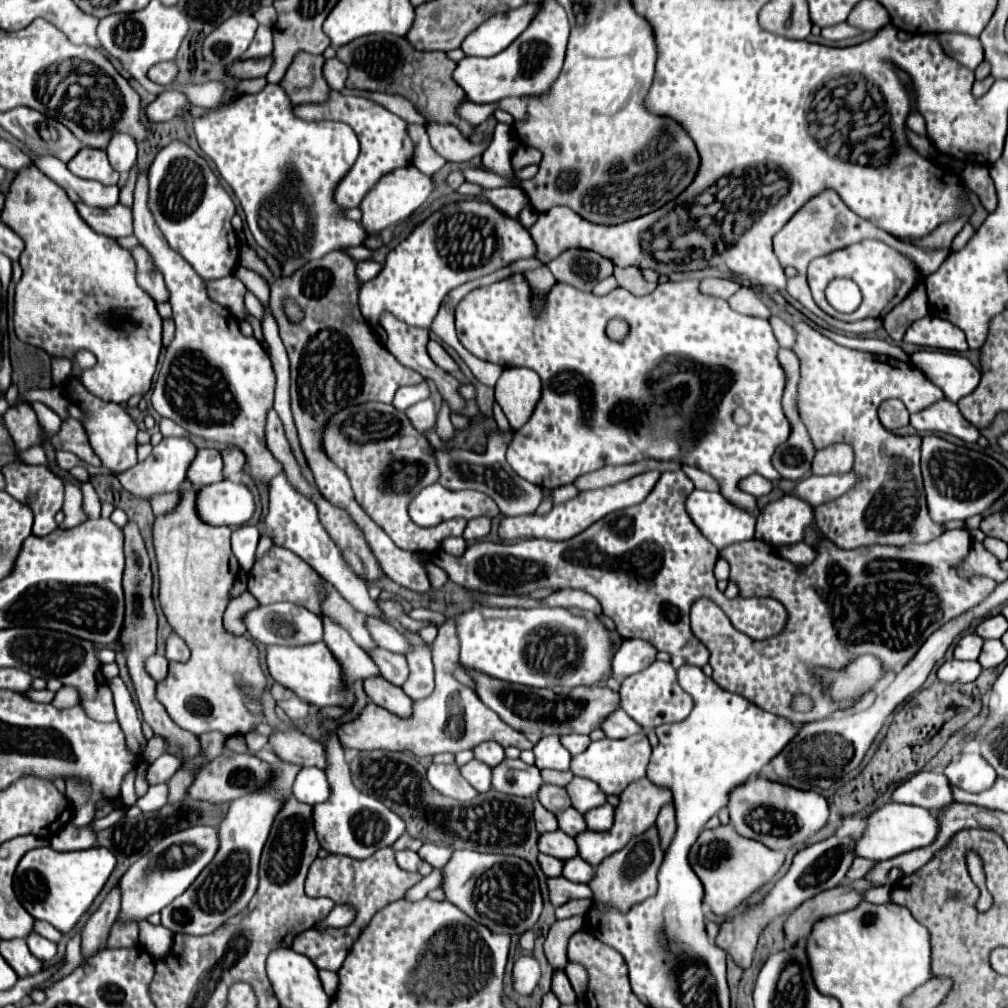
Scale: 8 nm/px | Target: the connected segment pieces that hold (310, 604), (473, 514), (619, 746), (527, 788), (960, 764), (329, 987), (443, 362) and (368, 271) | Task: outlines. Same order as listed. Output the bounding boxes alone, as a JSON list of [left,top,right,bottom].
[[249,546,325,614],[409,484,500,528],[571,734,651,794],[493,758,543,798],[945,752,997,792],[319,970,339,996],[427,340,459,372],[357,262,381,282]]

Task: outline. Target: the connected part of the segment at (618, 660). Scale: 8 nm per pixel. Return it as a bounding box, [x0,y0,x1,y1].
[611,640,657,680]

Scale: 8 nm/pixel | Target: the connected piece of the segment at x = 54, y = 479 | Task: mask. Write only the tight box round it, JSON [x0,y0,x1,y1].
[1,462,63,536]

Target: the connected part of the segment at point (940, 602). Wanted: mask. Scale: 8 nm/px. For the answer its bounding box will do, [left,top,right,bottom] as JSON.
[691,530,997,724]

